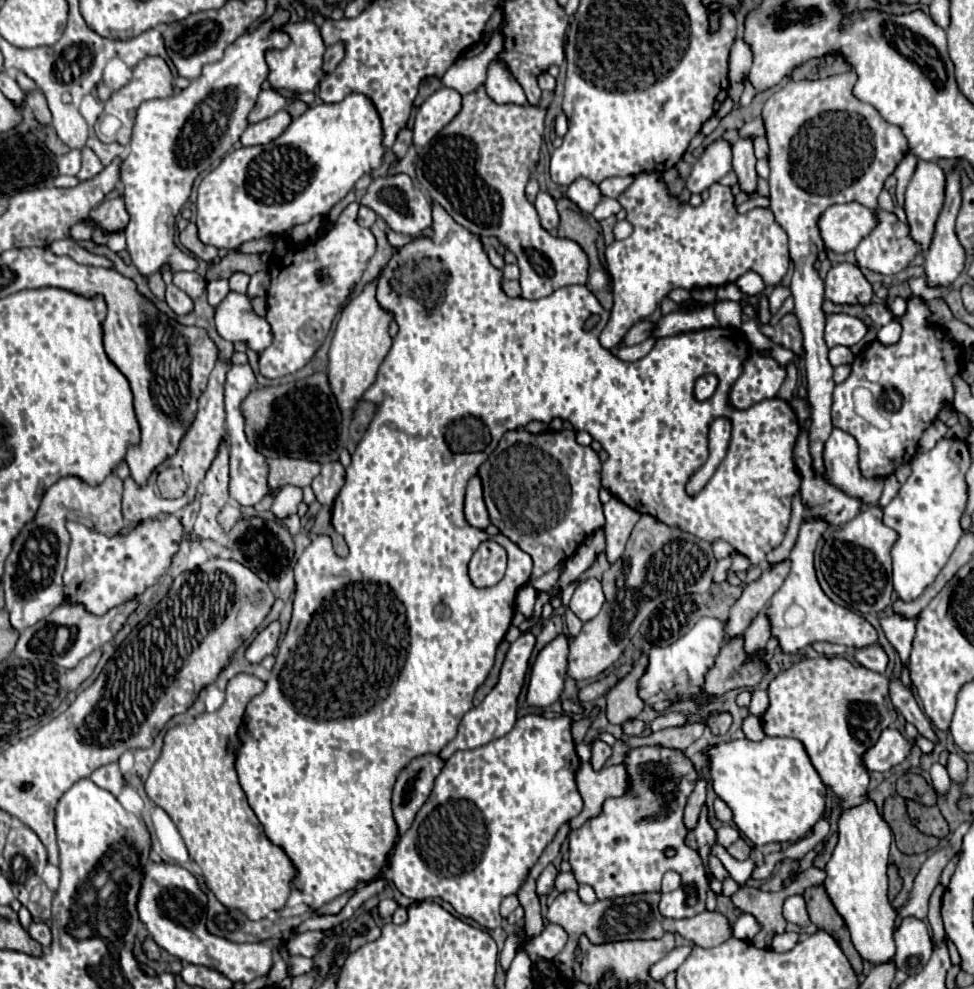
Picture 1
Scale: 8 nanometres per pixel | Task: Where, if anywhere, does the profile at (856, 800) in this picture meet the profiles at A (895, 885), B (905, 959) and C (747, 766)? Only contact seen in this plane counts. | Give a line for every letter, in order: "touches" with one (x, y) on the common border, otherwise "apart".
A: touches (887, 883)
B: touches (894, 944)
C: touches (807, 754)

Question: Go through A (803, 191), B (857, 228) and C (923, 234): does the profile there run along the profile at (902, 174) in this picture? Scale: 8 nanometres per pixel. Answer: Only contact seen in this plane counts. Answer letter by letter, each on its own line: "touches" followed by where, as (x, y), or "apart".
A: touches (899, 163)
B: apart
C: touches (908, 182)

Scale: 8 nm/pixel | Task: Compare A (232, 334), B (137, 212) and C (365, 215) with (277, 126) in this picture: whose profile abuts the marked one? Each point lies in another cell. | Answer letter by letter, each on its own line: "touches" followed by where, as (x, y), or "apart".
A: apart
B: touches (242, 134)
C: apart

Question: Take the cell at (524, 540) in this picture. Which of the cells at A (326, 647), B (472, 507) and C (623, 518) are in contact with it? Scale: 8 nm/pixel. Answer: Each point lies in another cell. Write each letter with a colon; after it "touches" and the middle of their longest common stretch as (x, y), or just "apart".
A: touches (522, 551)
B: touches (487, 512)
C: touches (603, 514)

